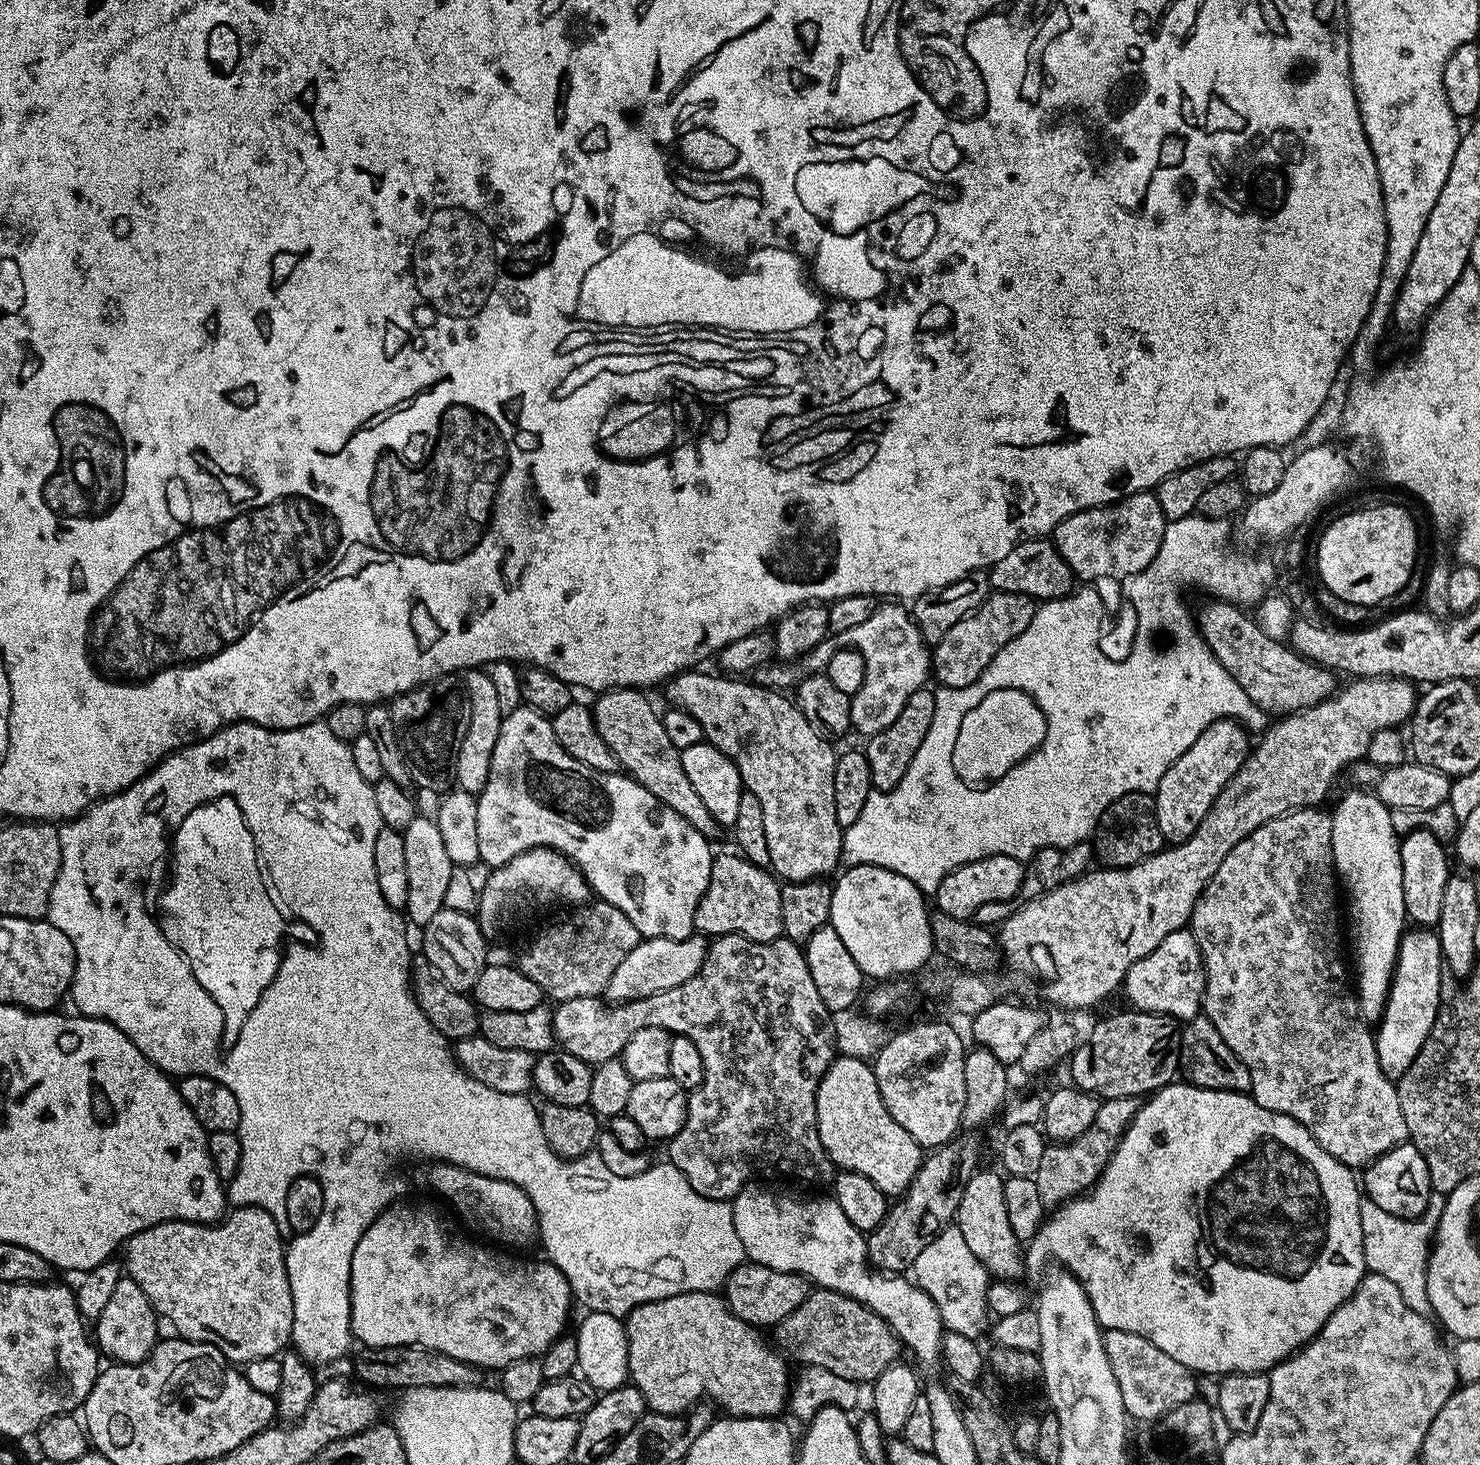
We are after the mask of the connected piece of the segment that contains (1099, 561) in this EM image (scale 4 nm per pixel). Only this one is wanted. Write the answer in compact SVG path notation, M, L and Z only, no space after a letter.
M1155 491L1136 492L1117 500L1115 504L1104 504L1101 508L1087 508L1067 516L1050 536L1058 554L1070 566L1073 577L1084 582L1096 582L1101 578L1131 578L1140 575L1158 554L1162 546L1165 526L1162 506L1158 506Z

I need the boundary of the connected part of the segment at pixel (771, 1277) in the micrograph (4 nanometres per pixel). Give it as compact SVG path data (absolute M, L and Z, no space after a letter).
M745 1262L739 1264L728 1275L722 1296L729 1310L738 1318L742 1318L742 1322L752 1324L761 1330L768 1330L780 1324L790 1314L794 1314L794 1310L798 1310L798 1306L806 1302L809 1291L810 1281L804 1276L782 1270L770 1270L770 1266Z

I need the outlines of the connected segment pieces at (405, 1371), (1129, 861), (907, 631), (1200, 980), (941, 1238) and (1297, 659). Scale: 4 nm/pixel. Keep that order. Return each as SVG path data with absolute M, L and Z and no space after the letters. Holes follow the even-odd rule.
M417 1344L370 1348L361 1353L356 1360L356 1376L361 1380L361 1385L372 1390L405 1390L416 1387L478 1388L485 1383L485 1373L473 1364L458 1362L458 1358L450 1358L450 1354L442 1354L438 1350L430 1350Z
M1146 792L1122 794L1102 814L1096 824L1094 833L1094 856L1103 867L1129 868L1165 847L1166 841L1162 830L1158 830L1158 814L1156 813L1156 797Z
M896 602L881 603L866 622L858 622L858 626L850 626L850 630L835 633L834 639L837 648L852 648L862 654L866 666L866 678L862 678L862 686L851 696L852 728L860 731L864 738L886 730L886 726L902 714L902 706L906 706L910 694L929 683L932 671L930 645L912 621L909 609Z
M1181 930L1168 934L1158 942L1150 954L1134 962L1125 974L1122 992L1128 995L1133 1009L1141 1012L1159 1012L1177 1022L1193 1020L1201 1015L1204 999L1204 963L1198 942L1191 931Z
M955 1226L943 1228L918 1254L914 1265L915 1284L938 1306L938 1314L942 1318L945 1329L954 1334L966 1334L966 1338L974 1341L985 1335L986 1325L990 1320L988 1310L988 1285L990 1277L986 1266L974 1258L970 1246L966 1246L966 1238L962 1238L962 1230ZM984 1323L985 1328L984 1328Z
M1215 598L1207 602L1209 604L1198 612L1200 636L1206 646L1210 646L1214 658L1226 666L1226 674L1230 674L1230 678L1246 690L1246 698L1250 698L1250 702L1256 703L1262 711L1276 718L1291 716L1303 708L1314 706L1336 691L1337 677L1329 669L1313 664L1293 652L1287 643L1270 637L1249 613L1248 616L1244 613L1247 611L1241 605Z

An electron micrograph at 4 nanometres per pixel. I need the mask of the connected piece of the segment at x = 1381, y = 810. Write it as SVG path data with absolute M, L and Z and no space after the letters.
M1351 790L1340 801L1336 808L1331 809L1332 813L1332 862L1336 865L1336 875L1339 883L1348 891L1348 912L1352 915L1352 944L1356 947L1356 972L1354 968L1354 991L1356 1000L1360 1003L1360 1015L1369 1022L1379 1021L1380 1015L1384 1013L1384 1007L1388 1001L1388 991L1392 985L1392 975L1396 969L1396 959L1400 949L1400 939L1404 937L1406 931L1406 902L1402 894L1402 858L1400 857L1400 840L1397 837L1394 826L1392 825L1392 813L1389 808L1383 804L1375 791L1372 790Z

